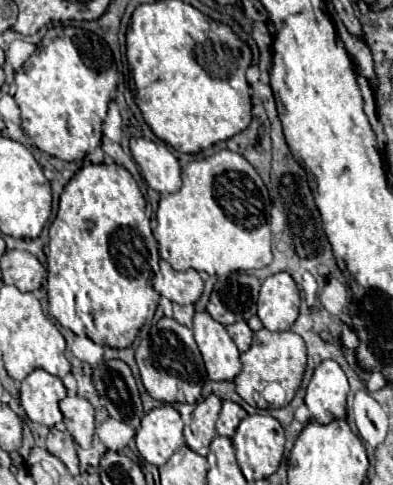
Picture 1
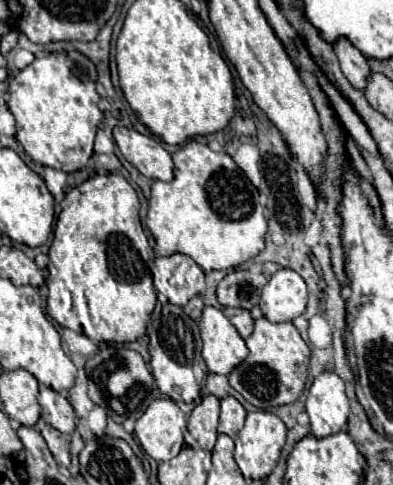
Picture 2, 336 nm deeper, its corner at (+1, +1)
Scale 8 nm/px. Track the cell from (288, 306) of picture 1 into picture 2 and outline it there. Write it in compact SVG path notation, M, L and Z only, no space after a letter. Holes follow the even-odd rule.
M278 269L264 285L260 309L272 323L292 321L306 309L308 293L304 279L292 269Z

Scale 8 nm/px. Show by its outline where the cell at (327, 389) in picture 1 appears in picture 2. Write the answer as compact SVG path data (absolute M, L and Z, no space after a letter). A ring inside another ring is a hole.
M324 371L314 379L306 397L314 437L328 437L346 427L350 405L344 389L344 381L336 373Z

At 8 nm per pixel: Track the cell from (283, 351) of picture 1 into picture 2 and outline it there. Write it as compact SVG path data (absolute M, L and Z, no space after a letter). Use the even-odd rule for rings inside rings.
M258 319L254 333L246 339L248 357L228 375L230 385L254 407L268 409L292 403L300 397L306 383L310 349L300 337L292 323L270 323L268 319Z

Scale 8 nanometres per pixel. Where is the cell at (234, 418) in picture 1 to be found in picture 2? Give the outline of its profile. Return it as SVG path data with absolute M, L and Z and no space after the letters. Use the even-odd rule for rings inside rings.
M224 397L218 433L236 437L236 433L244 427L244 419L246 419L246 409L240 405L240 401L234 397Z

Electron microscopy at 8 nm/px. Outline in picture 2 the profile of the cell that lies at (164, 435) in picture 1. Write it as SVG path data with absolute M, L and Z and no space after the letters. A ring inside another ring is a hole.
M154 399L136 421L136 437L144 451L156 461L168 461L184 445L186 415L172 399Z

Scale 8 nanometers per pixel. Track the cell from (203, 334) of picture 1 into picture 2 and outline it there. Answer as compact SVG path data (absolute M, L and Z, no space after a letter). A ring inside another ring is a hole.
M204 307L200 317L200 335L204 341L202 359L210 373L228 375L248 355L244 339L234 325L216 307Z

